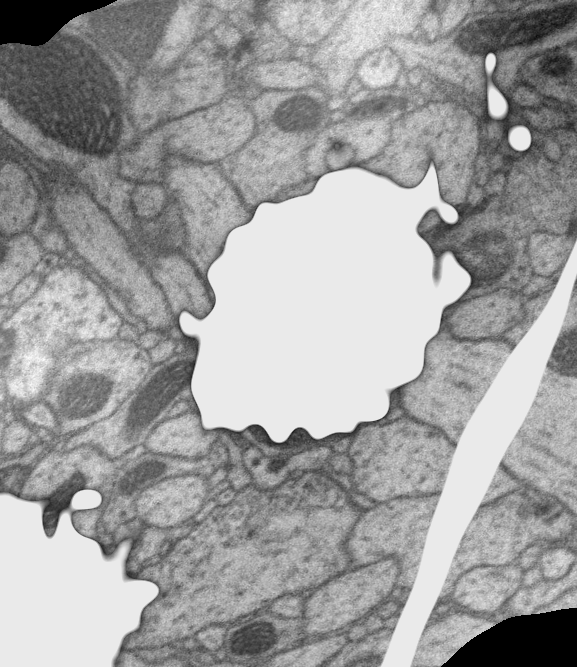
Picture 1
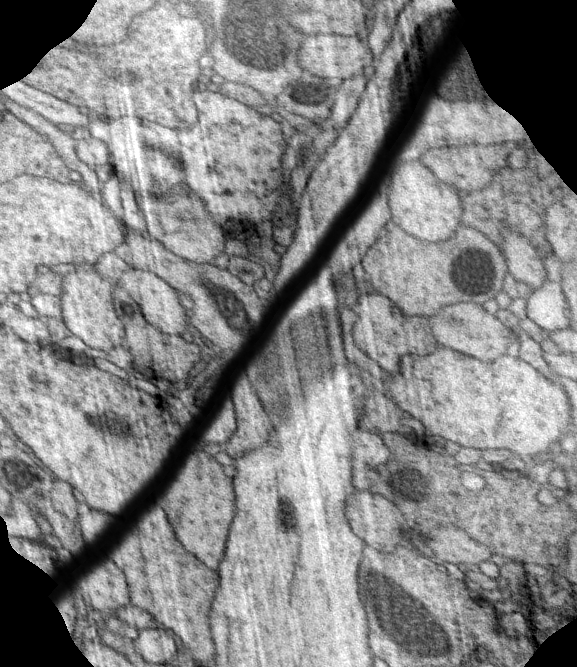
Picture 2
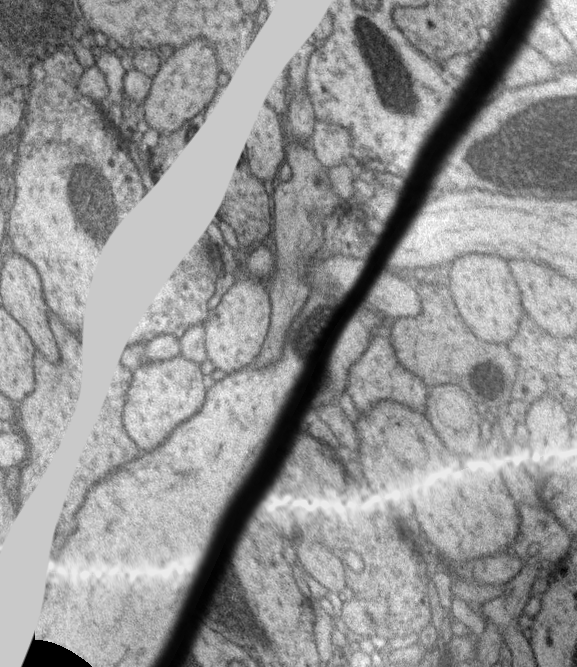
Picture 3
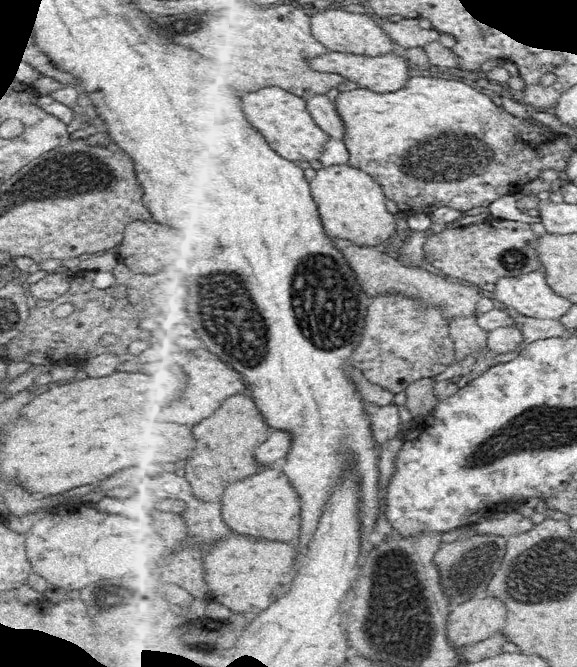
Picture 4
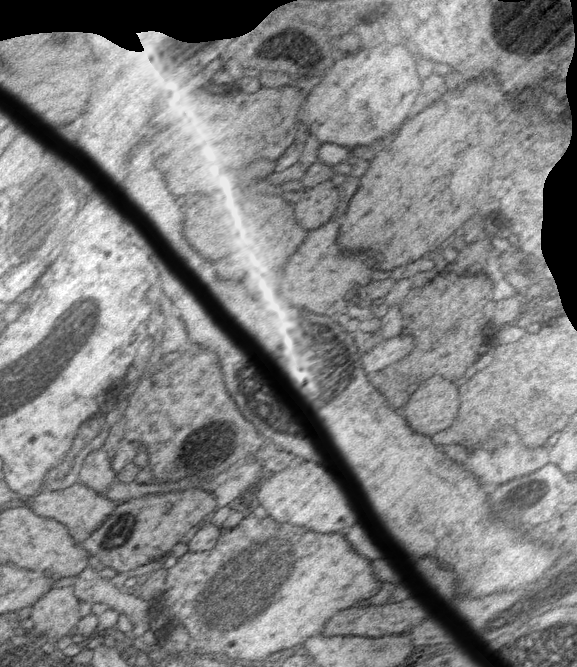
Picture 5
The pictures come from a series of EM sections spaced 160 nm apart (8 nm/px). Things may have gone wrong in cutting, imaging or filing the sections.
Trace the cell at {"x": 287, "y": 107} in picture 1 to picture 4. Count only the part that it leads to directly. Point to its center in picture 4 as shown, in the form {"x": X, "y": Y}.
{"x": 225, "y": 444}

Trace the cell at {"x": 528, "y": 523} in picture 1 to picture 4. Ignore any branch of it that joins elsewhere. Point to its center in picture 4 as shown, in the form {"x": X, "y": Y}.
{"x": 255, "y": 47}

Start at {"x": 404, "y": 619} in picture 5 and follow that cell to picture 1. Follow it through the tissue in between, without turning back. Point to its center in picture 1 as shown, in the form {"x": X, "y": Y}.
{"x": 343, "y": 600}

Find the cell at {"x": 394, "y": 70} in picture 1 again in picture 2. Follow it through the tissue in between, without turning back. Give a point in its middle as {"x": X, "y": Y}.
{"x": 548, "y": 308}

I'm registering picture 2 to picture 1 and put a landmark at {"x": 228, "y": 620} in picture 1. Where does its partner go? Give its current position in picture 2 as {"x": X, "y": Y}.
{"x": 22, "y": 436}

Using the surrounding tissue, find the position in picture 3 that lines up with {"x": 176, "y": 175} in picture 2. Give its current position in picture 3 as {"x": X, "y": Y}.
{"x": 382, "y": 95}

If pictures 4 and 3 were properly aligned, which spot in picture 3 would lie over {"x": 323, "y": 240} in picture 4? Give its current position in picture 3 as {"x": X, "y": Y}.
{"x": 264, "y": 345}

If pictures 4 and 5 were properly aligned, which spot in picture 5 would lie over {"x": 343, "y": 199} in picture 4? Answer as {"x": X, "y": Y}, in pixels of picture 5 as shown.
{"x": 317, "y": 490}

